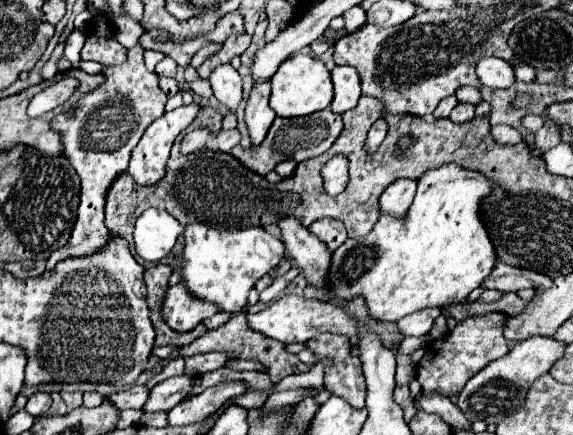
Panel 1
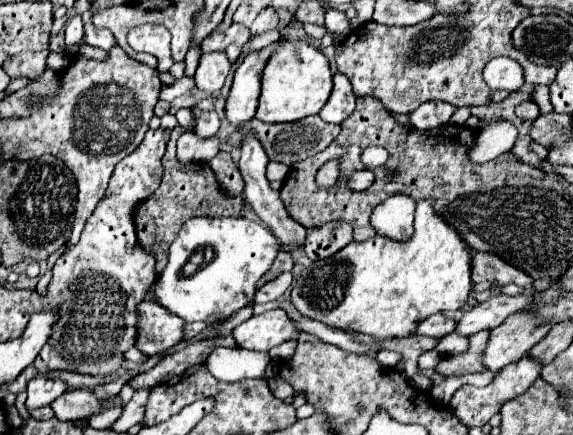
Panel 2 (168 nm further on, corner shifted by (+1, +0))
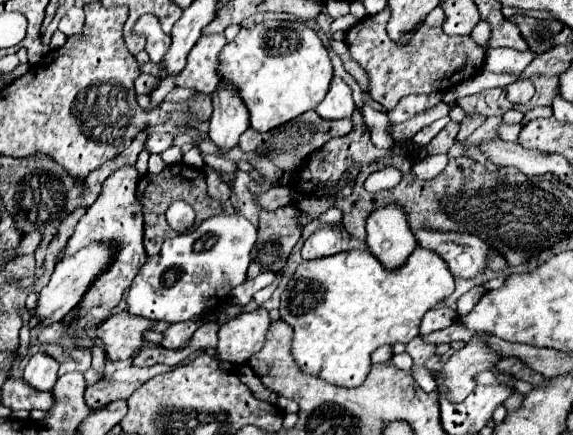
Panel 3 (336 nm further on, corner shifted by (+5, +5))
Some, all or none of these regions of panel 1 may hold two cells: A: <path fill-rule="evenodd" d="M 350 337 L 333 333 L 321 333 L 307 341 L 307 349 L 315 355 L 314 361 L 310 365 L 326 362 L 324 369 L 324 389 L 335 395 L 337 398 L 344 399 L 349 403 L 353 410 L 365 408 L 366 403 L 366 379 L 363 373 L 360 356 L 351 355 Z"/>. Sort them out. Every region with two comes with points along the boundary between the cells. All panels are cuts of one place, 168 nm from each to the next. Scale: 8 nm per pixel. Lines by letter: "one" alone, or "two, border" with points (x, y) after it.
A: one

